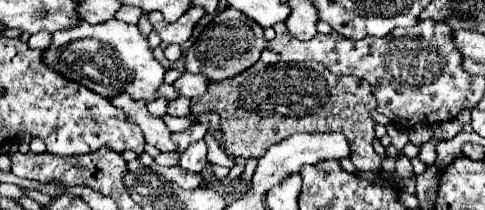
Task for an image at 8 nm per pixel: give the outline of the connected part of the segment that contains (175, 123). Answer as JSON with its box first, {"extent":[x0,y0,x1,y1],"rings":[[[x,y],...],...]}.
{"extent":[164,113,196,133],"rings":[[[190,113],[186,116],[186,118],[172,117],[172,116],[166,115],[166,118],[164,118],[164,122],[166,123],[170,131],[172,133],[175,133],[175,132],[184,131],[191,124],[195,123],[196,119]]]}

